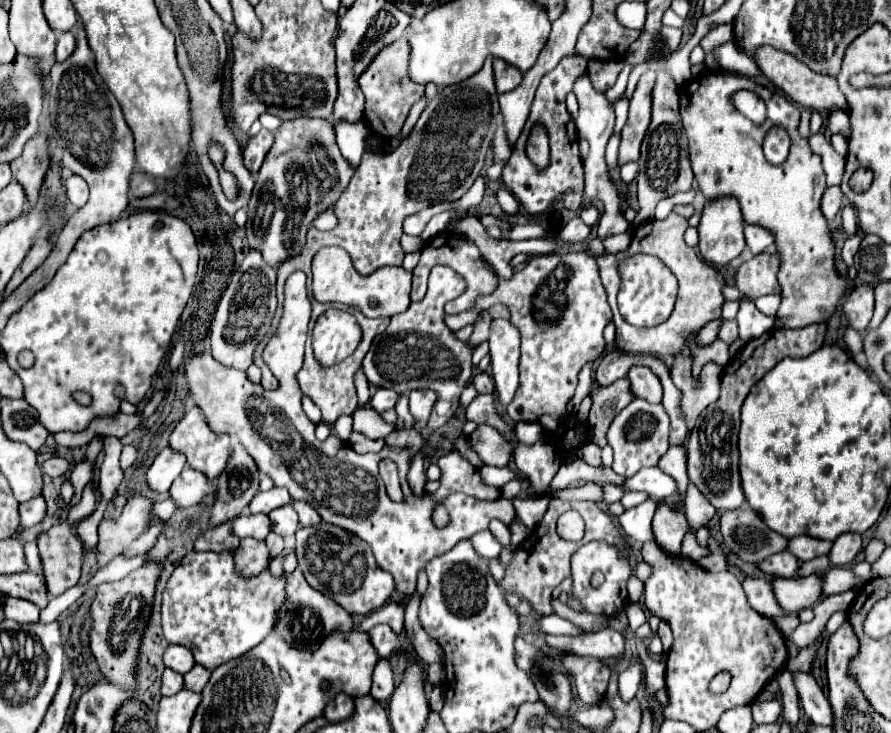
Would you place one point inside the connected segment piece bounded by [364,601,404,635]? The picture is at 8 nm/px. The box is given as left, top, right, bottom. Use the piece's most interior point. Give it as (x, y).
(392, 614)

